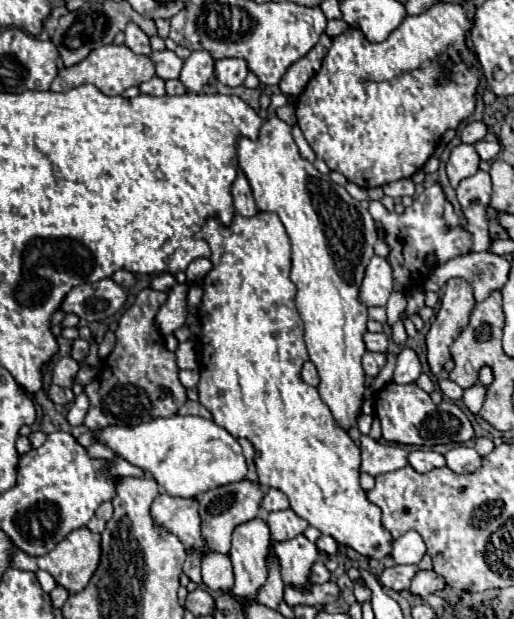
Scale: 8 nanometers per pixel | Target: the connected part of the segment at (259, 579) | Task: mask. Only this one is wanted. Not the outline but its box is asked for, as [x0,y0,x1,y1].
[231,518,269,602]

